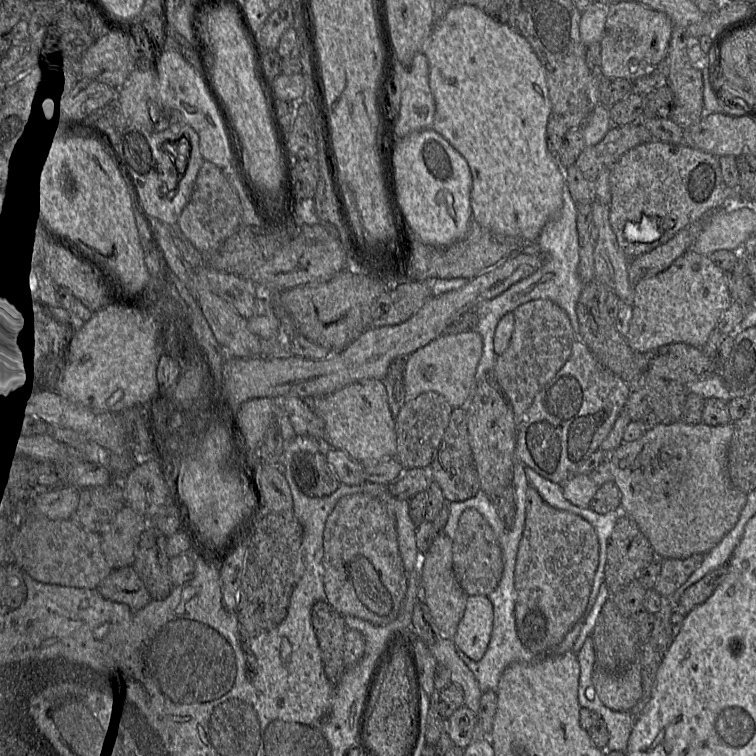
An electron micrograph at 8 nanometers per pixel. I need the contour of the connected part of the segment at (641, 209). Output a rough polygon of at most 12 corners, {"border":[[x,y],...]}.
{"border":[[652,139],[609,170],[628,259],[740,204],[718,157]]}

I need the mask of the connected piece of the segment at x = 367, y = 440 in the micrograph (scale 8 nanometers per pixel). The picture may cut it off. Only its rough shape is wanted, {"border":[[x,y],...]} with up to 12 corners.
{"border":[[382,380],[303,400],[323,444],[357,461],[395,458]]}

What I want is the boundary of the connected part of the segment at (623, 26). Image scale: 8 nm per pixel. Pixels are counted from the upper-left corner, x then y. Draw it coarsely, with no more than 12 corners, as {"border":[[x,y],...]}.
{"border":[[608,6],[601,76],[634,81],[664,61],[663,12]]}

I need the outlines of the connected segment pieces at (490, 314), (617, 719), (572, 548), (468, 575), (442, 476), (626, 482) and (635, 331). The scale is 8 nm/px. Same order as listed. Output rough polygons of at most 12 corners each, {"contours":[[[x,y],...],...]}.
{"contours":[[[567,186],[537,239],[540,268],[477,308],[483,352],[474,395],[497,357],[505,314],[539,299],[567,313],[579,339],[577,210]],[[596,703],[582,708],[599,714],[609,732],[608,751],[626,750],[635,724],[629,712],[606,709]],[[527,489],[514,572],[522,644],[550,654],[583,616],[599,540]],[[475,509],[452,541],[468,596],[489,596],[504,569],[500,543]],[[453,408],[428,468],[448,503],[480,490],[467,411]],[[734,422],[657,424],[611,452],[657,559],[706,554],[747,494]],[[687,250],[634,286],[634,353],[701,349],[733,299]]]}

